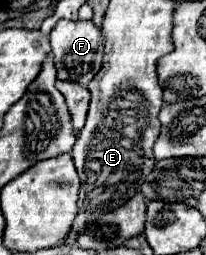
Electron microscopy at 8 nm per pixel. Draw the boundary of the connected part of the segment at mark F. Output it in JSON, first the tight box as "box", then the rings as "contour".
{"box":[50,21,104,87],"contour":[[[60,21],[50,31],[50,43],[54,51],[54,65],[58,71],[58,79],[76,81],[86,87],[92,81],[92,77],[100,71],[104,55],[104,37],[102,29],[94,25],[94,21]]]}

